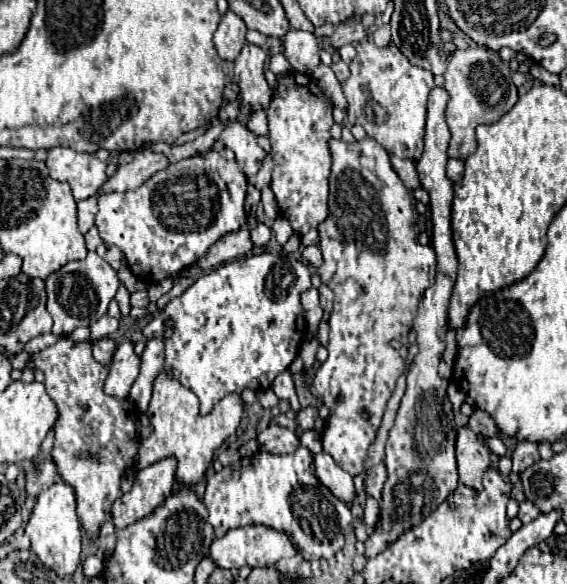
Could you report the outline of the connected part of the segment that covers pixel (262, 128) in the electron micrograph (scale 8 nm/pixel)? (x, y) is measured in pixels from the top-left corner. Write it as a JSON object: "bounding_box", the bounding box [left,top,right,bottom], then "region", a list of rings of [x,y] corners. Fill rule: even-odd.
{"bounding_box":[246,111,268,137],"region":[[[264,111],[264,113],[252,113],[252,117],[246,119],[246,127],[248,127],[254,135],[264,135],[264,137],[268,137],[266,111]]]}

